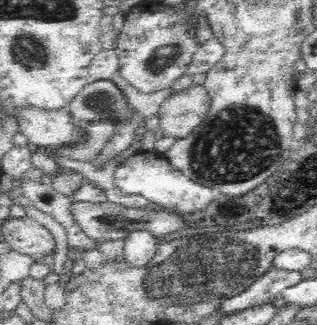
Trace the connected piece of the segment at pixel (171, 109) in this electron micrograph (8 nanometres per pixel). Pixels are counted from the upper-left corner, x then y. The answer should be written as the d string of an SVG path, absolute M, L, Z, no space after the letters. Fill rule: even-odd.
M191 85L183 89L182 92L172 93L166 98L158 108L157 117L160 130L164 137L180 139L190 135L205 120L205 114L208 112L209 96L205 94L203 85Z

